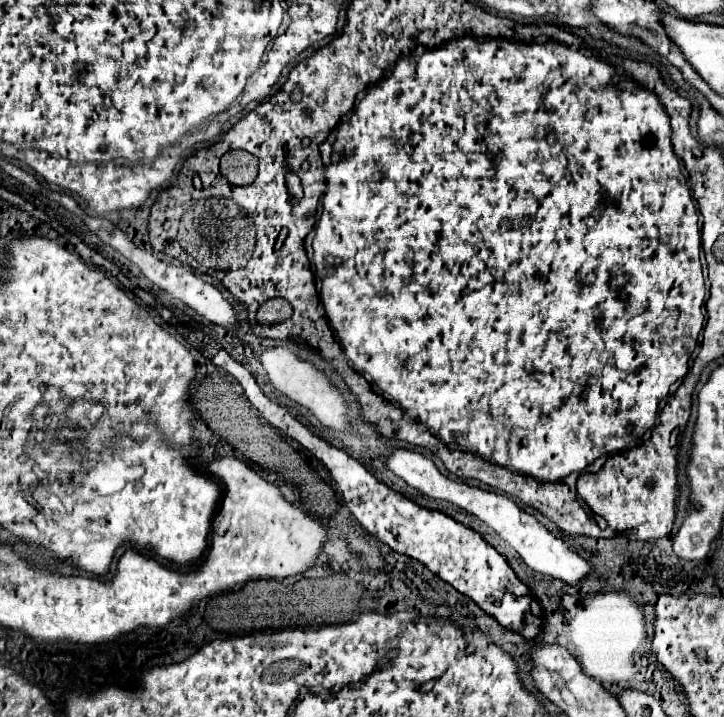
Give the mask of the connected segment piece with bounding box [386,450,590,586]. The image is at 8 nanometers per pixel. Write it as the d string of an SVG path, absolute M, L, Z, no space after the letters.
M394 450L392 456L386 458L386 466L400 476L408 486L416 488L418 492L436 498L436 500L446 500L452 502L456 506L460 506L462 510L478 516L482 522L486 522L490 528L494 528L498 532L498 536L502 540L506 540L526 562L526 566L530 566L534 572L546 574L550 578L558 578L566 584L580 584L582 580L588 578L590 574L590 562L584 560L582 556L578 556L576 552L572 552L560 538L556 538L554 534L550 534L546 530L546 526L542 526L532 514L524 512L522 508L516 506L514 500L506 498L506 496L498 496L492 492L484 492L480 488L468 486L464 482L456 482L444 474L440 474L440 470L436 468L436 464L418 454L418 452L410 452L410 450Z

